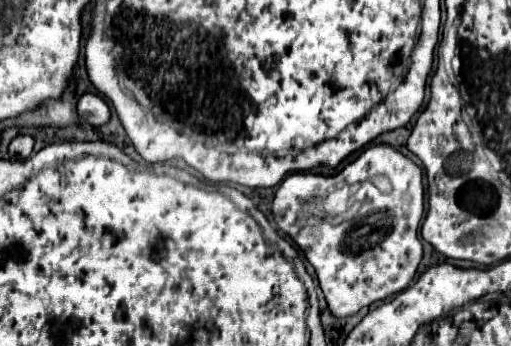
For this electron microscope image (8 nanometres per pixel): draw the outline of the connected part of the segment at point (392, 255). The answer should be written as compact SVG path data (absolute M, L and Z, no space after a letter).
M372 144L368 146L354 162L350 162L348 166L344 166L342 172L334 174L334 176L316 176L316 174L290 174L280 186L278 186L278 192L274 196L274 206L272 206L272 212L274 212L274 220L278 224L278 228L282 232L286 232L288 236L294 238L294 242L298 244L298 248L302 250L302 254L308 258L308 262L314 266L316 270L316 278L318 278L318 284L326 296L326 302L328 302L328 308L332 310L334 316L340 316L340 318L346 318L346 316L352 316L356 314L358 310L362 308L368 308L372 302L378 302L378 300L384 300L384 298L390 298L394 296L396 292L404 290L410 280L414 278L416 274L416 268L422 260L422 244L418 240L418 226L420 226L420 220L422 220L422 212L424 212L424 186L422 186L422 170L412 162L408 160L406 156L402 156L398 150L394 150L392 146L386 146L386 144Z

